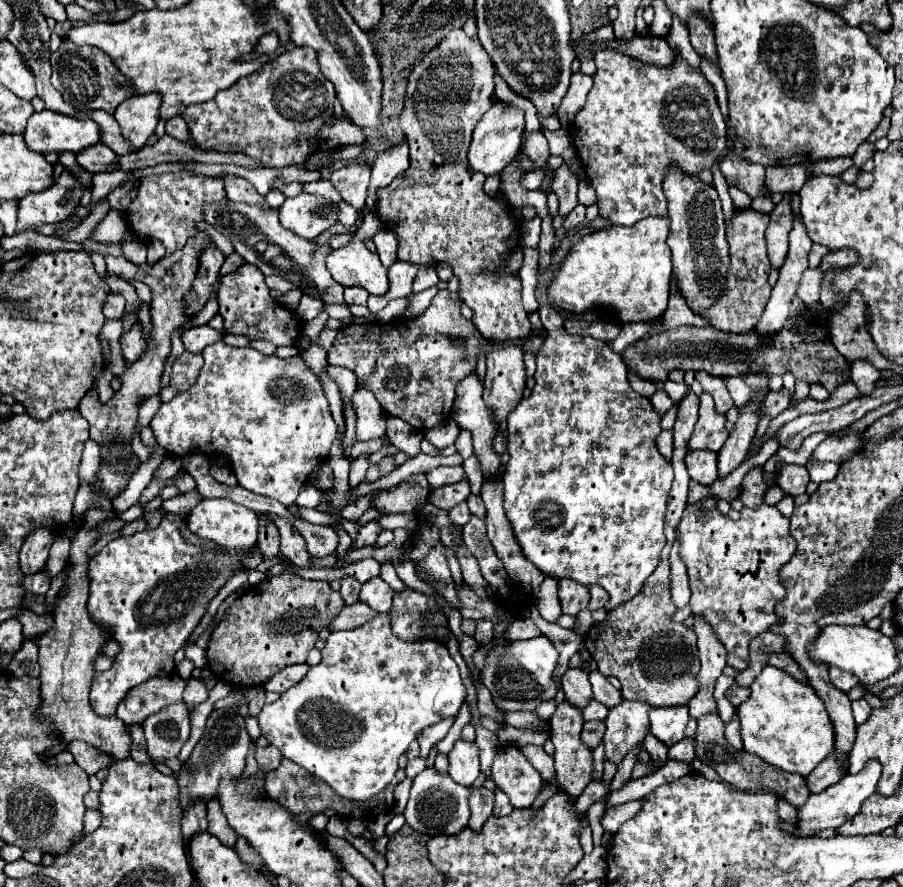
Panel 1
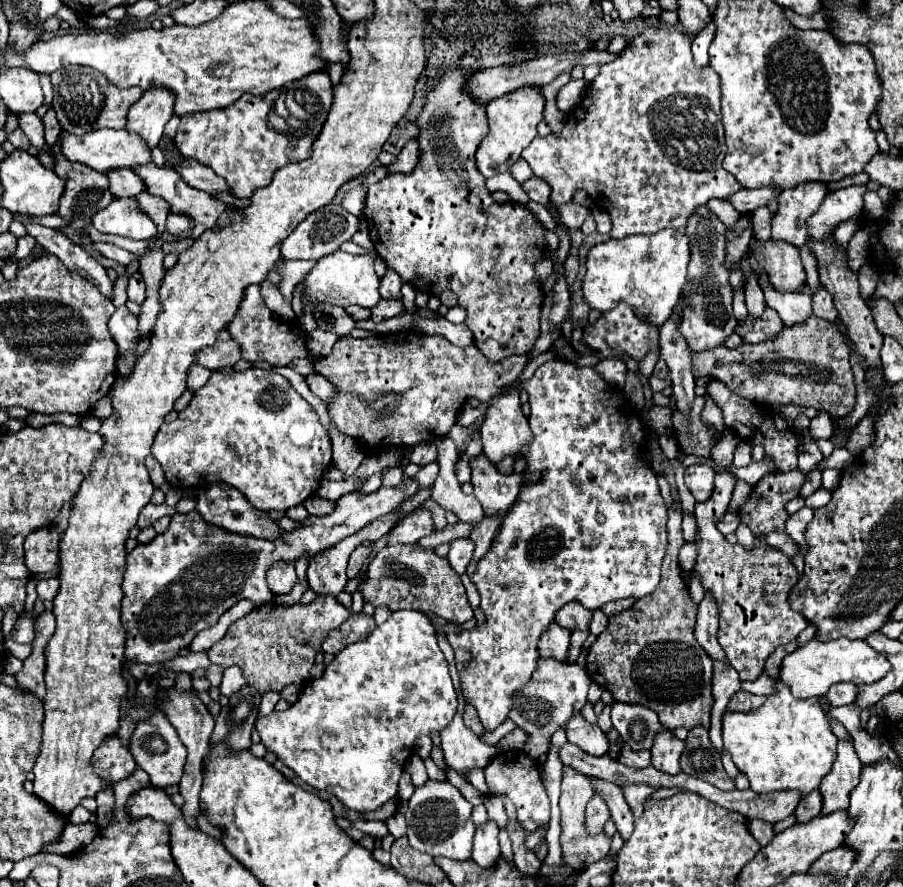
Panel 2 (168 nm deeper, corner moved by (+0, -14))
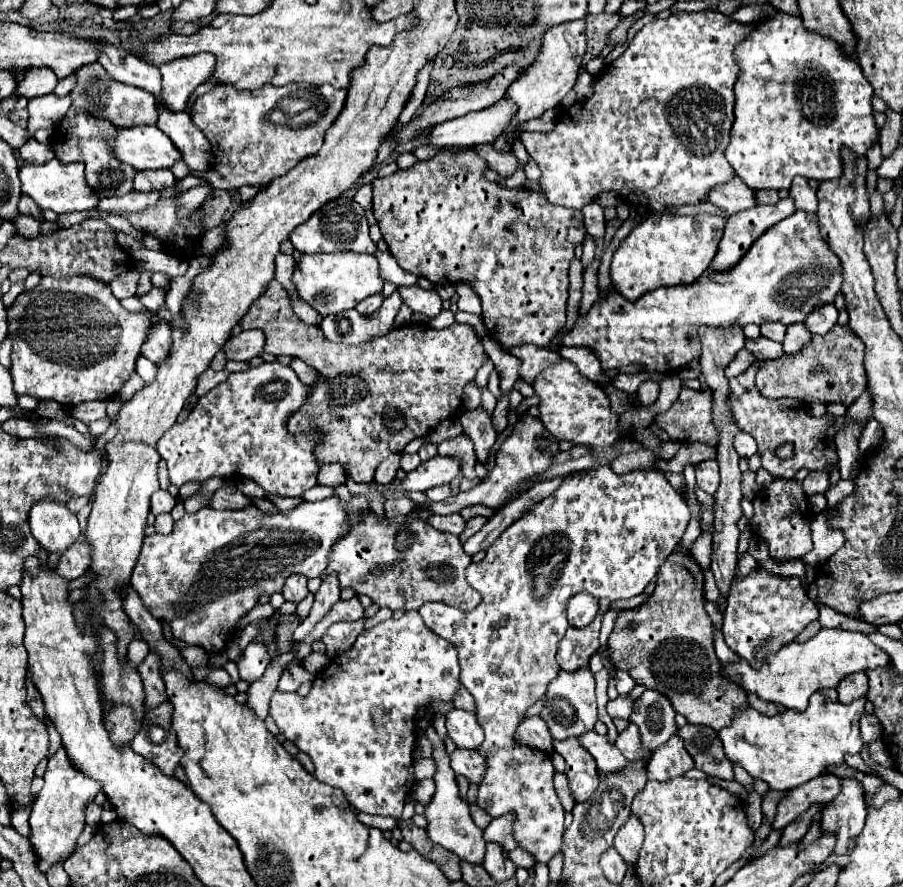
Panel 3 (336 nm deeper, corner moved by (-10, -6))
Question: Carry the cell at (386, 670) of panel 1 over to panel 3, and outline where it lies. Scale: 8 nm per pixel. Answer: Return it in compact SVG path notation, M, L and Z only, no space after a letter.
M406 610L402 618L384 620L364 630L354 646L334 658L314 680L308 696L274 692L270 700L270 716L286 740L294 740L296 748L306 752L314 762L314 776L334 788L340 788L346 800L366 814L400 818L404 800L416 784L414 748L416 748L416 714L432 702L452 702L460 682L460 666L456 648L434 634L418 610Z

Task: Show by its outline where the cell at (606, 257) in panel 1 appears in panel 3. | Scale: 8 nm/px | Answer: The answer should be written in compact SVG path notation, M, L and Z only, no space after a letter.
M648 216L632 228L632 232L620 242L618 250L612 256L612 288L636 302L644 292L656 290L660 286L690 286L712 262L718 242L724 230L724 218L718 216L672 216L656 218Z

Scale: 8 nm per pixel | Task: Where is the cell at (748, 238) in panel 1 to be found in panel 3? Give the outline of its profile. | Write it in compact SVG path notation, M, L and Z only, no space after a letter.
M790 324L786 328L786 336L784 336L784 342L782 342L784 350L786 352L796 352L808 342L808 338L810 338L810 332L806 330L804 324Z

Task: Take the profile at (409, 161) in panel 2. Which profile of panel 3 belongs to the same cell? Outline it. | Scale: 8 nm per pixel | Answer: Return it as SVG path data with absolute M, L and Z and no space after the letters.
M500 100L490 108L432 126L428 140L436 148L492 144L496 134L508 126L512 114L516 114L516 108L510 102Z

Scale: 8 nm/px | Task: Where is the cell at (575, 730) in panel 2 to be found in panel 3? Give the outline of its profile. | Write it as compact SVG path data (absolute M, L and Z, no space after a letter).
M591 730L582 734L578 740L594 756L594 760L598 764L600 780L603 780L604 776L612 770L622 770L628 762L620 750L616 750L614 742L610 742L610 738L606 734L602 736L595 730Z

